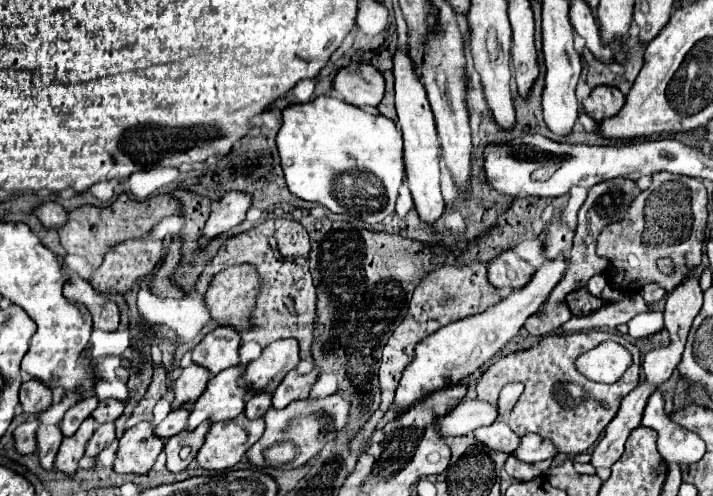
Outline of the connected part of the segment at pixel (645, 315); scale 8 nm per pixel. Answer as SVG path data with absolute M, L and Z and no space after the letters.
M648 310L648 312L642 312L640 316L634 316L630 320L628 334L632 338L646 338L646 336L652 336L654 332L658 332L662 328L664 328L664 316L662 316L662 312Z

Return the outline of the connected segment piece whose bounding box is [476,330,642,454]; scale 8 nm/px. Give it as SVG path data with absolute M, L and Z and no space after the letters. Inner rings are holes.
M584 330L574 334L548 334L548 336L542 336L538 344L526 350L516 350L500 358L494 364L494 368L488 368L476 384L476 394L482 402L498 400L502 386L510 382L522 382L524 392L518 398L514 410L510 412L510 428L518 436L536 432L538 436L552 440L562 454L580 454L598 440L598 436L608 426L608 422L614 418L620 406L620 400L638 386L641 366L641 353L638 346L618 332ZM604 340L620 342L634 356L632 366L614 384L598 384L598 382L586 380L574 368L574 358L580 352L590 350Z

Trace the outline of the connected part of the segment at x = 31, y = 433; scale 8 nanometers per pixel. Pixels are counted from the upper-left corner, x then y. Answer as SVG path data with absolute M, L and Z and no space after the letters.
M28 416L28 420L14 430L16 450L20 454L32 454L32 452L36 452L36 428L38 426L40 426L38 418L36 416Z

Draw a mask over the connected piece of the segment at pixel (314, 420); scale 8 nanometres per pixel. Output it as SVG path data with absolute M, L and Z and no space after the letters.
M334 392L326 398L306 398L306 400L294 400L292 404L288 404L282 410L270 408L264 414L266 420L266 430L262 434L262 438L248 450L248 458L254 466L264 468L268 466L268 460L264 458L264 450L278 444L278 442L292 442L296 446L296 458L292 462L286 464L286 468L298 468L304 466L312 456L316 456L328 442L332 442L336 438L336 434L346 426L348 422L348 414L350 414L350 400L346 400L340 392Z

